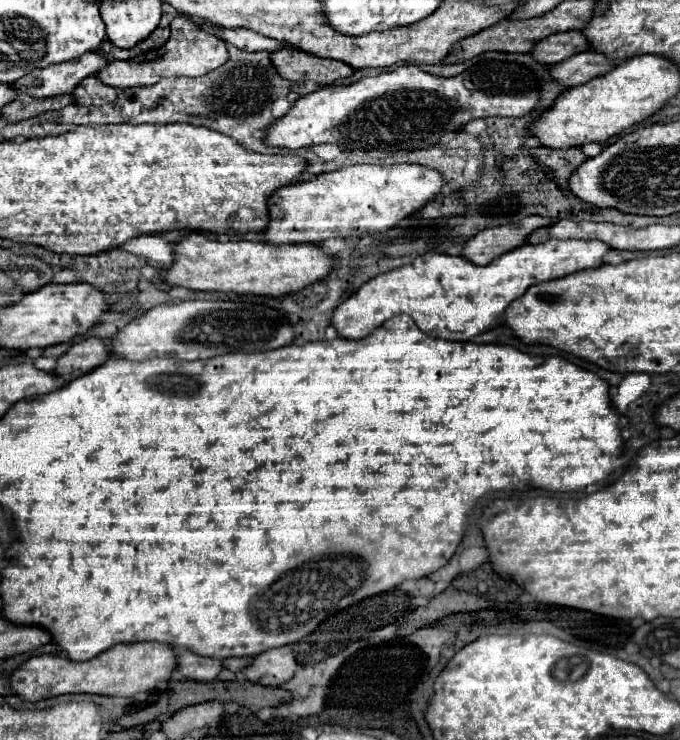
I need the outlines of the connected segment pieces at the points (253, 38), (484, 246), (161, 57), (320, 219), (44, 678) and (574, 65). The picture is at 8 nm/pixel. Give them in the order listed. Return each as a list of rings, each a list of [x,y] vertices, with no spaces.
[[[221,28],[219,30],[219,38],[227,40],[229,44],[241,48],[241,50],[247,50],[247,52],[277,52],[281,48],[285,48],[287,44],[285,42],[279,42],[279,40],[271,40],[271,38],[263,38],[263,36],[257,36],[255,32],[249,32],[245,28],[235,28],[235,30],[225,30]]]
[[[527,216],[519,224],[487,228],[465,244],[463,256],[479,266],[485,266],[485,264],[497,260],[501,254],[511,252],[511,250],[519,248],[521,244],[527,244],[527,238],[533,230],[537,230],[541,226],[549,226],[551,222],[553,220],[543,218],[543,216]]]
[[[177,16],[169,28],[171,28],[169,40],[157,50],[149,50],[149,52],[145,52],[133,60],[107,58],[109,66],[97,74],[101,78],[101,82],[115,86],[115,88],[151,86],[151,84],[157,84],[161,78],[167,78],[167,76],[205,76],[207,72],[211,72],[211,70],[215,70],[227,62],[229,56],[227,56],[225,42],[219,40],[217,36],[205,34],[191,18]]]
[[[353,164],[325,172],[303,184],[285,186],[269,198],[269,226],[265,240],[273,244],[319,244],[327,238],[367,236],[385,232],[403,218],[421,210],[441,194],[445,176],[421,164]]]
[[[135,642],[117,644],[93,660],[73,662],[63,656],[43,654],[27,660],[17,672],[11,674],[11,688],[15,694],[29,702],[59,694],[105,694],[105,696],[135,696],[139,692],[153,690],[159,682],[169,682],[177,668],[175,648],[161,642]]]
[[[589,50],[589,52],[577,54],[577,56],[571,56],[569,60],[563,60],[561,64],[555,64],[551,74],[565,88],[573,88],[573,86],[585,84],[597,76],[603,76],[605,72],[611,72],[613,68],[615,68],[615,64],[605,54]]]

